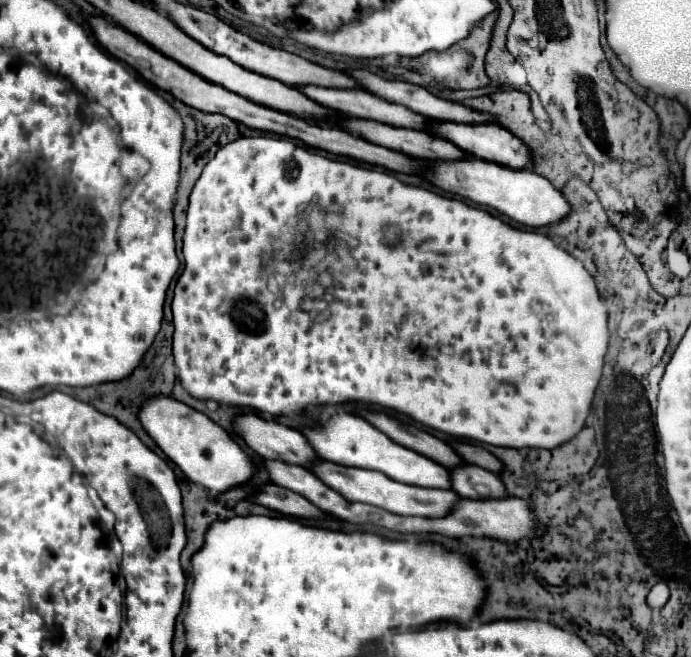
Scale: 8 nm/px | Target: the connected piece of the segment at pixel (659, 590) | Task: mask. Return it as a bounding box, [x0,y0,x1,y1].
[648,583,670,609]

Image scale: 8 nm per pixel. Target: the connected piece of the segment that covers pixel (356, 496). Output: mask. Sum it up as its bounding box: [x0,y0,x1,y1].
[306,459,456,517]

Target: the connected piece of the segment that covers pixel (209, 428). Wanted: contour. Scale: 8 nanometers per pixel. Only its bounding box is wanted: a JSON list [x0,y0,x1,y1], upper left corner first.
[138,395,254,493]

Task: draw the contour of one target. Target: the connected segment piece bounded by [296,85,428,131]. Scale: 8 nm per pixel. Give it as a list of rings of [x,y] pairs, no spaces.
[[[296,85],[296,89],[312,101],[322,99],[322,107],[344,113],[344,115],[364,117],[364,119],[372,119],[378,123],[388,123],[388,125],[396,125],[396,127],[410,127],[410,129],[418,129],[418,131],[422,131],[424,123],[428,123],[428,119],[424,119],[422,115],[416,115],[414,111],[408,111],[406,107],[392,105],[384,99],[378,99],[376,95],[370,95],[362,89],[334,89],[334,87],[322,87],[322,85]]]

